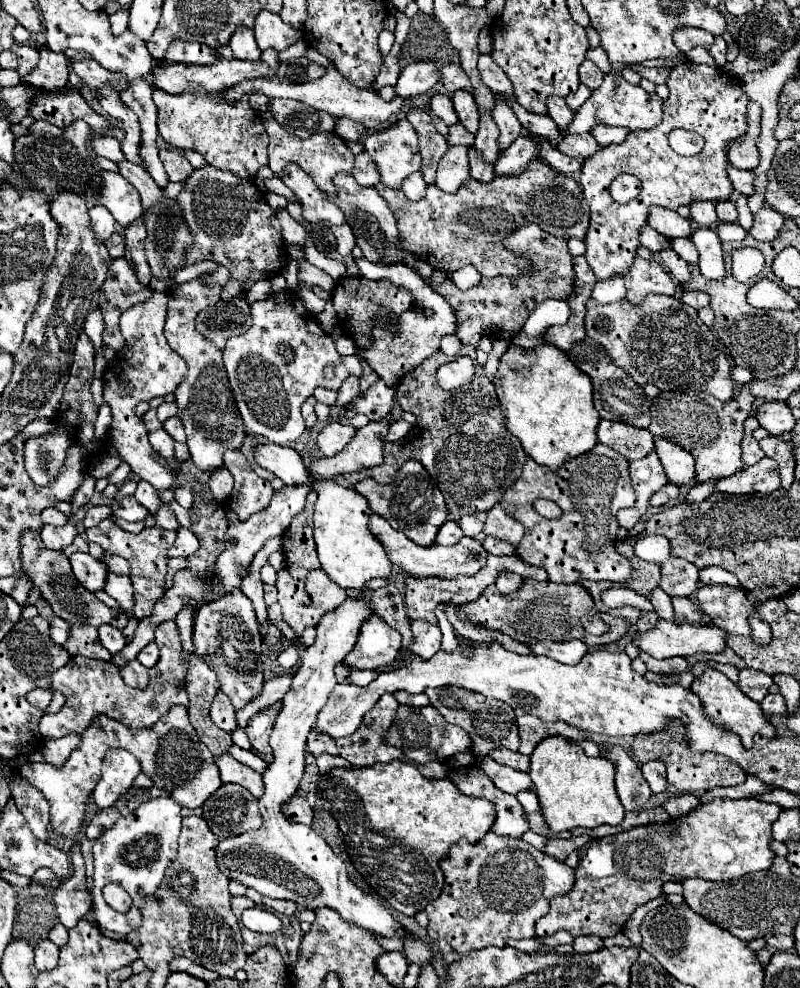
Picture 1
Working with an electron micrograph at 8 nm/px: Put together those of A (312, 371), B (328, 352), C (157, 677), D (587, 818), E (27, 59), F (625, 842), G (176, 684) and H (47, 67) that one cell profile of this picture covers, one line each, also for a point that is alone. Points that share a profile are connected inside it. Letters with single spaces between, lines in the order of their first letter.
A B
C G
D
E
F
H

